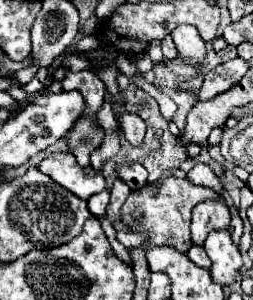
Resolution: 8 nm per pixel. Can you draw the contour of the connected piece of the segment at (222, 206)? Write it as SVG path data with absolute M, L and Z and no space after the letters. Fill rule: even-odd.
M220 195L218 199L206 199L194 207L192 217L192 241L204 243L204 237L212 229L228 229L230 227L230 211L226 199Z

